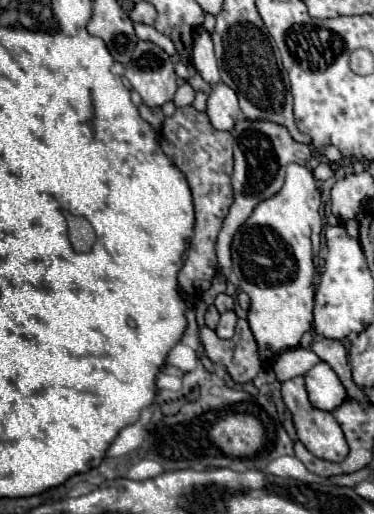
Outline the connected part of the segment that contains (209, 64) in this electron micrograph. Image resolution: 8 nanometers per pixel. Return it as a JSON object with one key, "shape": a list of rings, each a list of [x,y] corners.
{"shape":[[[199,27],[193,37],[193,67],[199,71],[199,75],[207,83],[219,81],[219,69],[217,69],[217,59],[213,53],[213,41],[211,41],[211,35],[203,27]]]}

